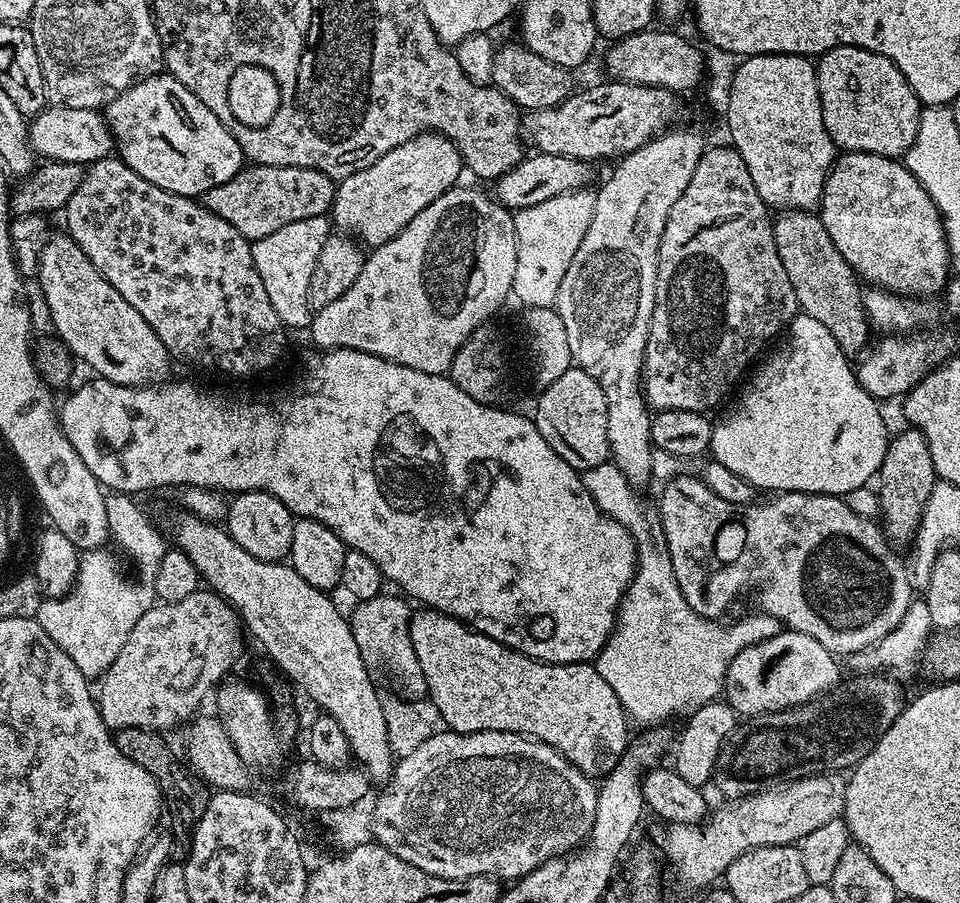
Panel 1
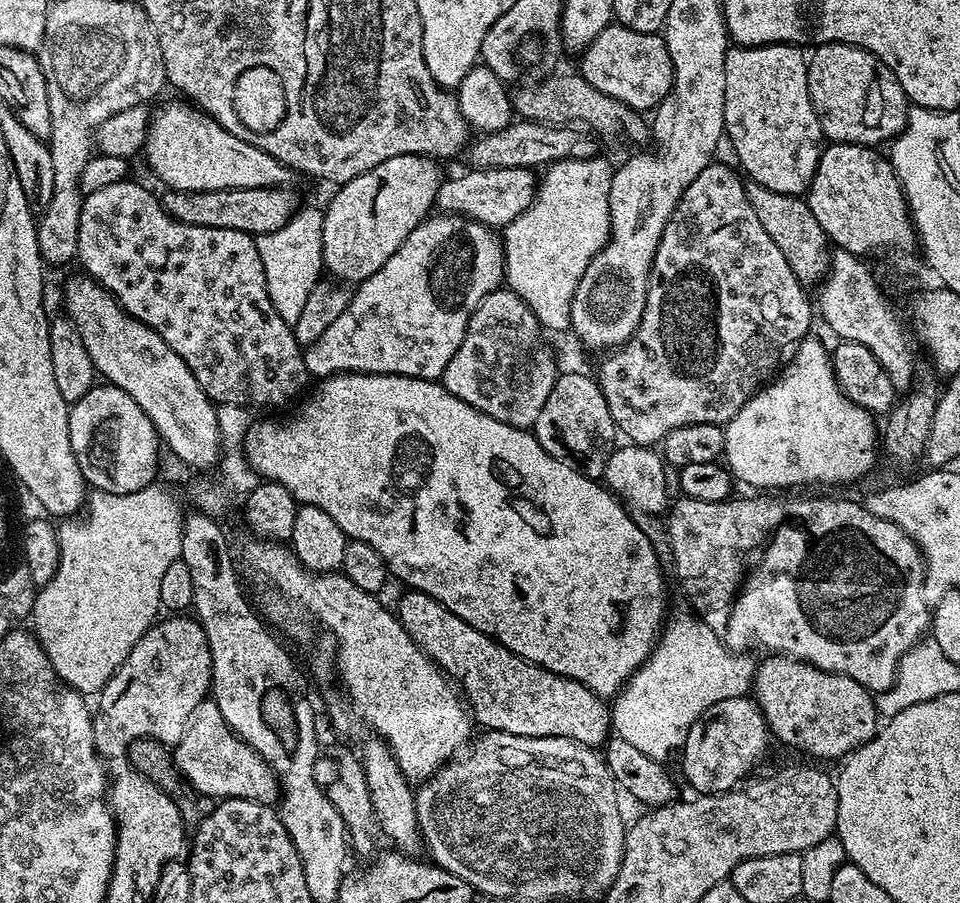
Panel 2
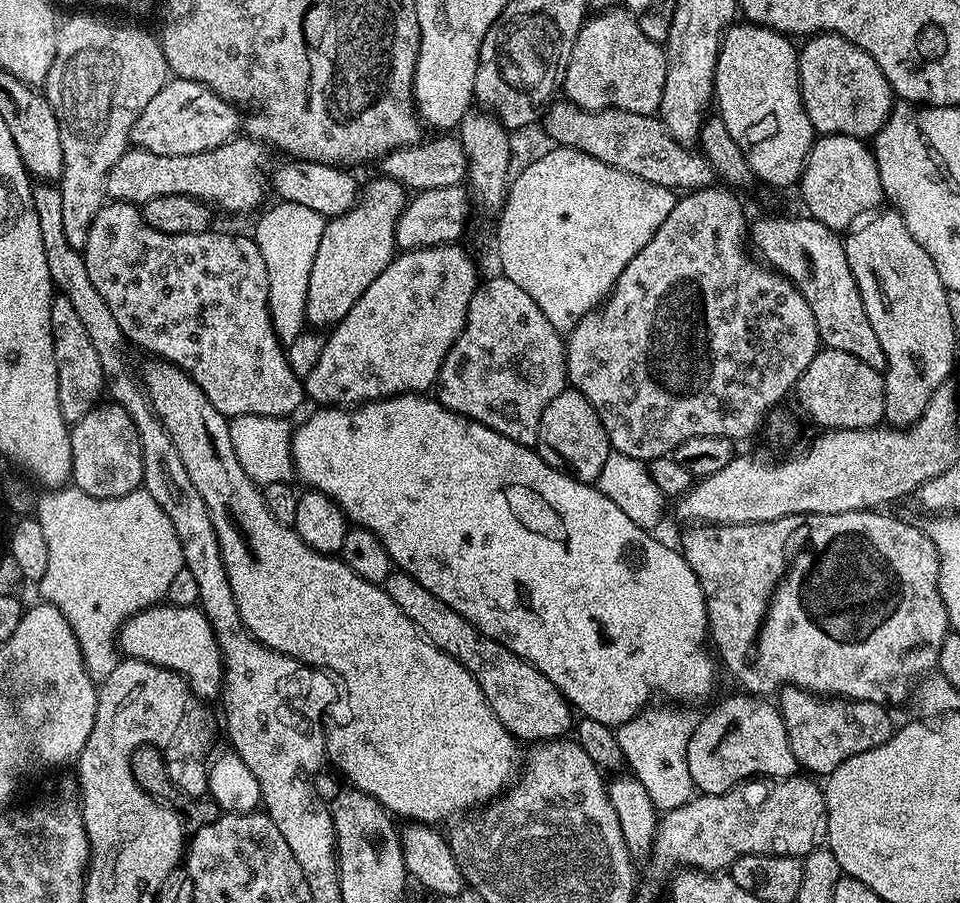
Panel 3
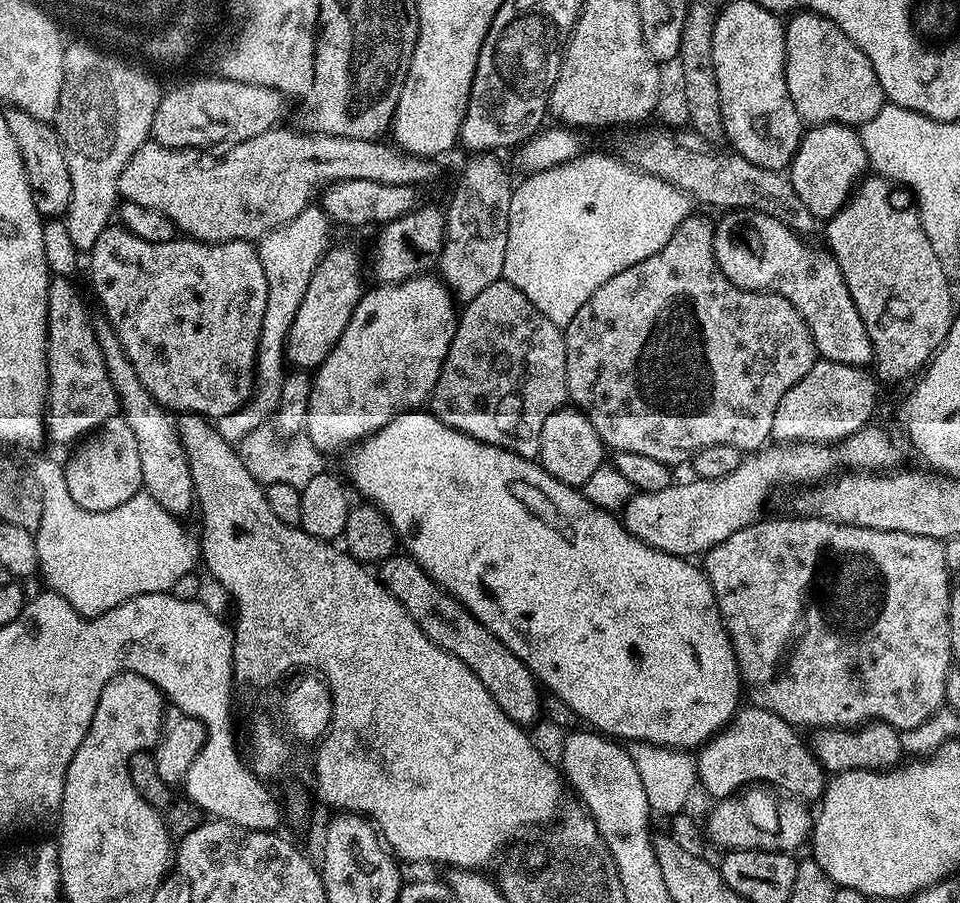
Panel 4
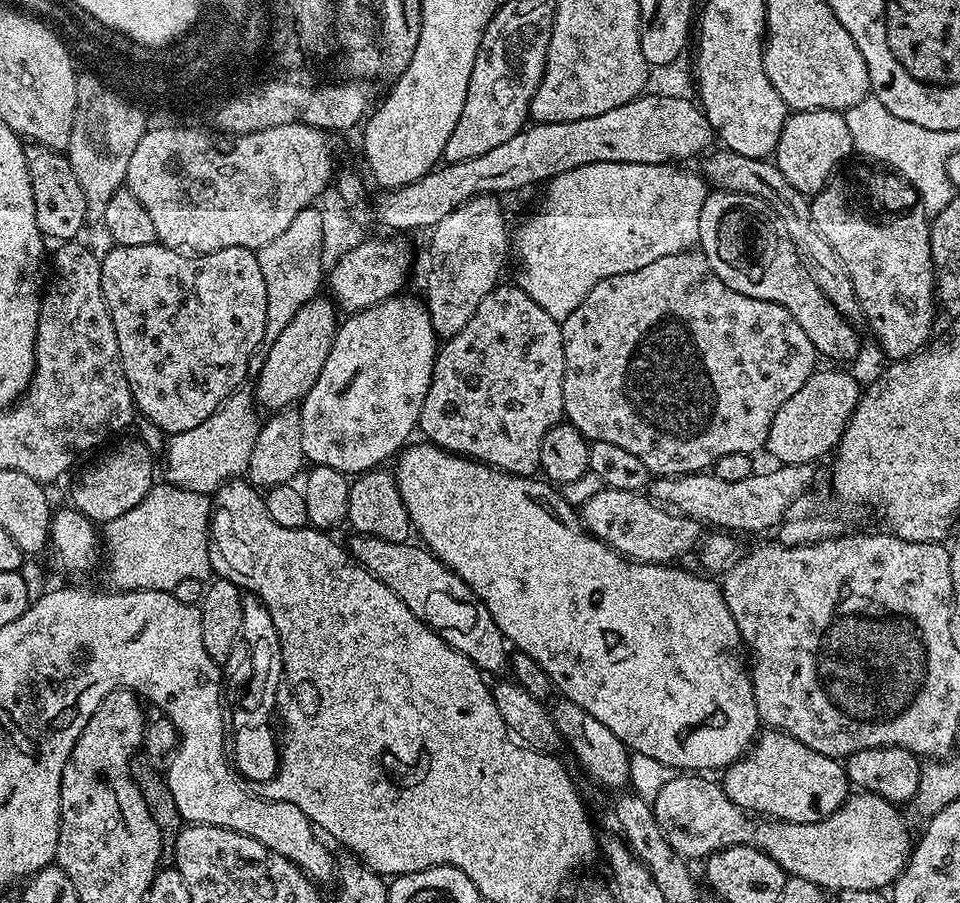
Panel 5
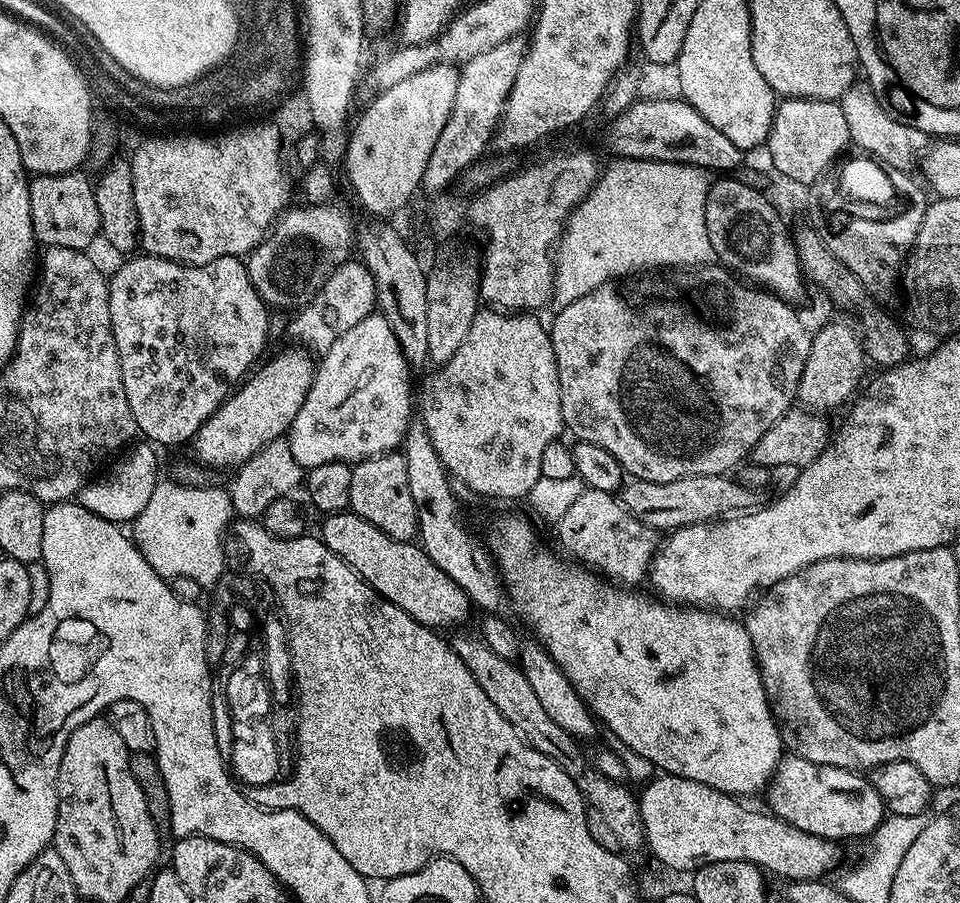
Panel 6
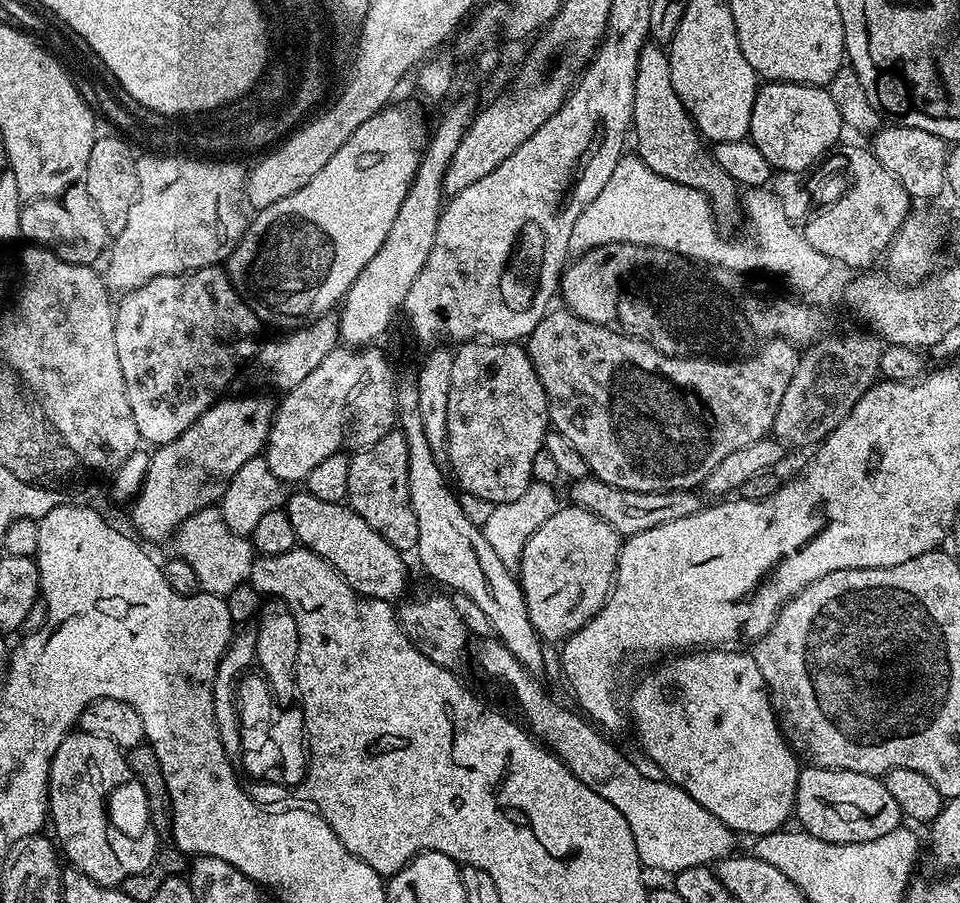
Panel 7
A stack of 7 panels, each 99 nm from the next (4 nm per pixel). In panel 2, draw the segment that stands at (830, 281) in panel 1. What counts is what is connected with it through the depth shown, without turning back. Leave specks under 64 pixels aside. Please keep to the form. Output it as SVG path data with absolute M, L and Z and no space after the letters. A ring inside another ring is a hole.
M748 180L744 189L746 198L750 198L750 206L754 206L754 214L758 214L758 222L762 222L762 230L774 238L774 246L782 250L782 258L790 262L790 270L800 279L801 284L819 285L828 275L832 252L828 236L822 226L818 226L818 218L814 218L807 199L766 190L766 186L753 180Z

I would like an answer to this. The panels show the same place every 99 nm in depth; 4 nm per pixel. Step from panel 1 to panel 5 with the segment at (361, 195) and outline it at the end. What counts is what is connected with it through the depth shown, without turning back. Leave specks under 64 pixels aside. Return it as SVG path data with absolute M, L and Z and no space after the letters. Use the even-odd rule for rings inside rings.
M317 294L313 300L306 302L306 306L302 306L302 310L298 310L298 314L294 314L294 319L286 325L286 330L282 330L282 334L278 334L278 342L274 342L274 346L266 349L262 370L254 378L256 403L261 409L291 408L303 401L304 395L311 390L314 382L318 382L318 374L322 374L322 366L326 366L330 346L334 346L334 338L338 327L336 314L338 315L336 304L327 295Z

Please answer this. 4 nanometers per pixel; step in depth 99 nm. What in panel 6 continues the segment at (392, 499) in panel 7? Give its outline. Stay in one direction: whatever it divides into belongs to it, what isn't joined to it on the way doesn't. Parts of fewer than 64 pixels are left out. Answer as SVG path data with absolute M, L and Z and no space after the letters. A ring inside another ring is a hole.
M393 450L377 456L368 456L351 465L350 502L348 508L354 514L366 518L370 526L378 526L382 534L390 534L398 542L417 539L418 525L414 498L410 498L410 482L406 482L406 458L403 451Z

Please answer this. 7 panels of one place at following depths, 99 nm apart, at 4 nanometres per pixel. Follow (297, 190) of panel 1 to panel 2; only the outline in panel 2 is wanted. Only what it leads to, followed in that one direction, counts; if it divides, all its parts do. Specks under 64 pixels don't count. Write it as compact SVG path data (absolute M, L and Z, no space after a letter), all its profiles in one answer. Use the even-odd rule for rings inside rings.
M288 186L279 188L227 188L226 190L206 190L205 192L165 191L162 196L164 209L178 222L192 226L214 226L222 230L242 230L258 237L264 232L273 232L286 222L301 207L302 201Z

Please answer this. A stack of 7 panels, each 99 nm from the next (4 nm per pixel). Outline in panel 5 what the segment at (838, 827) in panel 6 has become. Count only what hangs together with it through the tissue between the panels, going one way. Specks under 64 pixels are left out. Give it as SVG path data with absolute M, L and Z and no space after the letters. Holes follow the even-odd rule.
M775 730L761 731L752 747L739 760L723 769L722 776L724 776L722 787L730 802L734 802L749 813L763 814L773 820L782 820L785 824L822 822L830 814L837 812L850 795L848 774L845 765L839 759L818 754L818 750L810 750L810 746L802 746L798 738Z

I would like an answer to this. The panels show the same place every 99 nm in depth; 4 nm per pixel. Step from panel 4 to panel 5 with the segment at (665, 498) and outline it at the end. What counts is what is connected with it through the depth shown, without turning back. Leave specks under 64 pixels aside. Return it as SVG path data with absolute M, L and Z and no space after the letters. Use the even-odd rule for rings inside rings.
M603 487L582 507L582 523L593 536L609 544L621 556L640 560L643 564L676 562L679 556L701 543L702 525L699 520L681 516L639 492Z

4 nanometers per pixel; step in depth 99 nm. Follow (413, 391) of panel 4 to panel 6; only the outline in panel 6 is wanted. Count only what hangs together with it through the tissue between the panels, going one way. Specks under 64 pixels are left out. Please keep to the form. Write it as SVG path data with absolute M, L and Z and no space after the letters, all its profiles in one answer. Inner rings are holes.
M379 314L362 318L358 326L350 326L350 330L323 352L312 373L312 385L305 392L302 406L286 433L290 454L294 454L301 469L322 466L334 460L364 460L368 456L390 452L403 445L413 419L407 362L406 353L400 347L394 330L390 330L390 322Z

